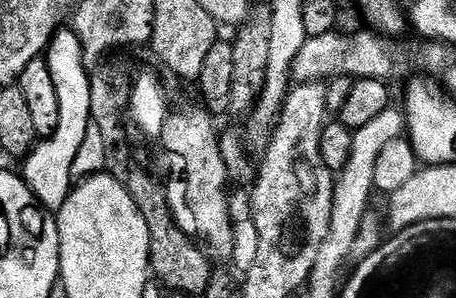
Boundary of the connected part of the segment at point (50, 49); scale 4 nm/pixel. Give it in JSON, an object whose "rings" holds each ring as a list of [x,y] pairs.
{"rings":[[[70,27],[60,28],[51,38],[45,50],[45,60],[53,75],[53,84],[57,86],[57,99],[61,99],[65,106],[65,116],[55,134],[40,140],[27,154],[21,173],[40,206],[47,211],[58,211],[73,188],[73,159],[77,159],[77,151],[81,151],[81,143],[85,143],[87,127],[92,124],[91,79],[87,64],[83,62],[81,43]]]}

